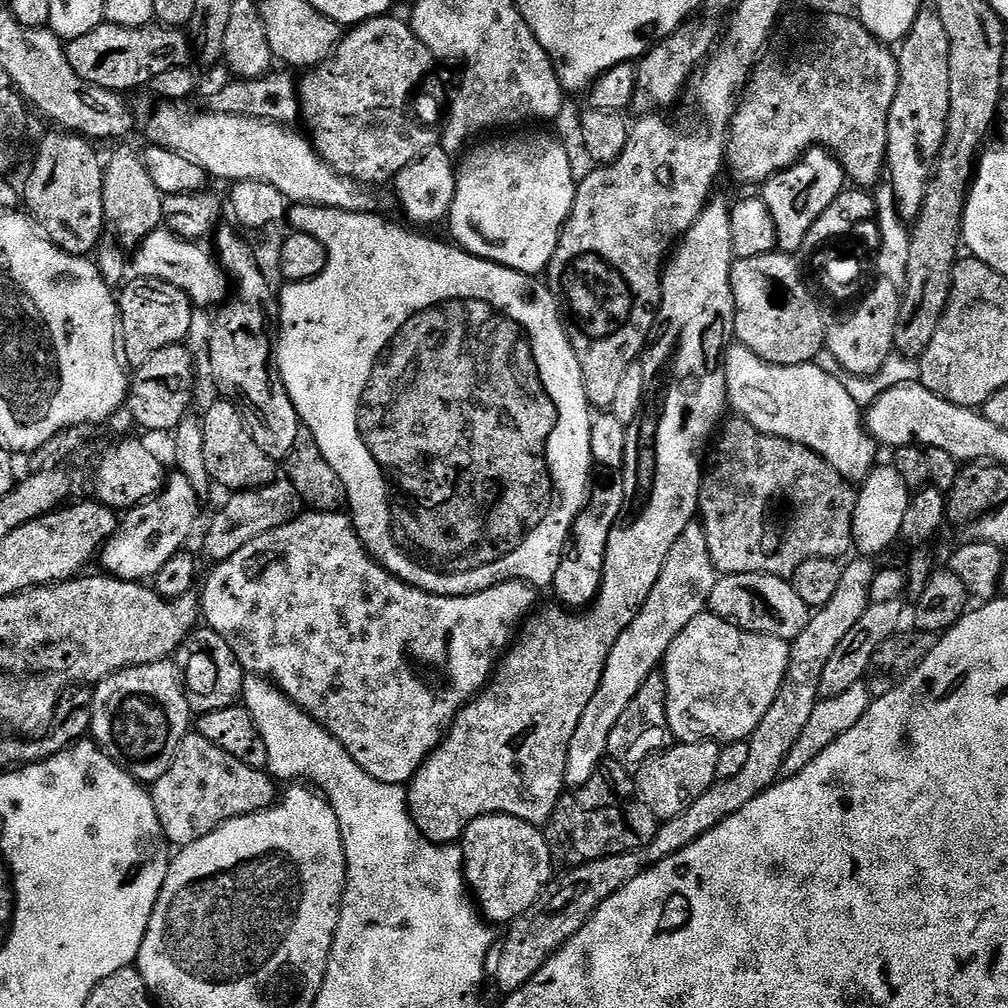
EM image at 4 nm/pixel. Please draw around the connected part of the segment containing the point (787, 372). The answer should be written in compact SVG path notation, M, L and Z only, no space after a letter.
M736 342L733 345L733 348L731 345L727 349L723 357L722 367L728 383L728 403L731 411L736 411L733 413L738 414L739 419L749 420L760 432L795 444L804 444L826 462L830 462L830 466L834 466L834 470L838 470L838 474L845 476L849 482L863 482L871 474L872 469L878 464L878 444L866 427L861 405L856 404L854 398L850 398L850 394L839 386L839 375L826 374L826 370L822 370L815 362L798 366L768 364L743 344Z

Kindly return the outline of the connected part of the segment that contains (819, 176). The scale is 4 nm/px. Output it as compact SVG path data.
M819 146L809 148L795 164L763 181L762 199L774 218L779 251L785 254L799 253L810 226L818 222L818 214L822 214L822 210L826 210L826 206L830 206L830 202L834 202L845 187L846 177L839 159L827 148Z

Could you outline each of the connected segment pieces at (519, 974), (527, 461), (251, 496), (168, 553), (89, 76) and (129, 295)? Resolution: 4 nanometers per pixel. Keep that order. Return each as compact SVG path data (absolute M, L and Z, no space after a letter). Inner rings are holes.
M852 559L847 561L849 564L843 565L842 582L838 582L838 591L834 593L834 598L830 598L830 602L826 602L826 606L809 619L806 630L802 630L802 634L791 641L792 657L784 685L778 698L774 698L774 706L766 710L766 718L758 722L746 741L748 757L742 770L738 770L738 774L734 774L729 780L717 779L706 790L706 794L702 794L702 798L698 798L698 802L690 805L681 816L663 821L648 848L637 846L630 852L569 867L565 876L557 875L532 907L511 921L507 929L509 932L504 940L504 953L501 954L500 965L496 968L496 984L501 988L501 993L517 992L523 984L530 982L530 978L534 978L534 974L542 970L546 961L570 937L578 934L578 930L582 930L582 926L596 913L598 906L602 906L606 898L622 890L626 882L638 878L638 874L642 874L653 864L670 858L670 854L678 854L678 850L702 838L702 834L718 826L718 822L730 818L730 814L738 814L738 810L742 810L746 802L758 798L781 779L780 771L786 762L786 754L790 754L794 742L798 742L798 734L806 730L806 722L810 722L810 714L814 714L814 706L821 699L822 670L826 670L830 654L834 654L834 650L838 650L838 642L842 642L842 638L846 638L846 634L854 630L854 622L858 622L862 614L866 614L870 603L871 582L877 569L872 568L871 559Z
M297 204L286 220L293 224L295 231L310 234L326 246L328 265L313 280L283 285L280 341L274 344L274 368L282 387L290 394L303 427L312 431L326 462L338 474L347 507L352 507L352 524L369 556L398 579L436 596L469 596L505 584L507 580L523 580L537 589L547 589L565 555L576 517L586 507L590 496L588 475L594 469L591 452L594 416L578 360L568 341L560 305L551 288L539 279L472 256L459 246L407 232L380 214Z
M287 478L277 479L261 488L236 490L229 496L232 497L217 510L216 517L208 528L208 541L205 542L204 548L212 562L228 560L254 538L275 528L281 528L302 512L298 490L294 490L294 486Z
M169 475L157 496L123 513L122 523L98 553L99 563L104 563L103 571L118 580L151 581L166 562L185 551L184 543L191 538L200 516L200 502L201 497L187 478Z
M107 22L90 30L90 34L82 34L82 38L74 38L67 41L66 51L70 66L74 66L74 74L94 86L102 86L111 92L129 94L135 88L151 85L158 74L165 70L189 67L188 52L190 56L190 40L181 29L169 28L167 24L153 22L147 28L127 28L126 26L114 26Z
M141 279L140 284L128 284L124 293L119 293L120 305L119 331L122 333L122 356L131 367L142 367L146 361L158 350L166 346L184 344L187 336L192 332L192 312L194 305L192 299L170 282L161 280Z

